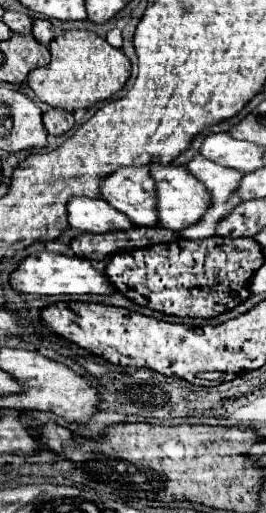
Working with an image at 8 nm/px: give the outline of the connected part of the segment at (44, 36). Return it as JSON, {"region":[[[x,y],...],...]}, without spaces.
{"region":[[[35,19],[35,21],[33,21],[33,37],[35,37],[39,43],[49,45],[51,39],[55,37],[51,21],[47,21],[47,19]]]}

